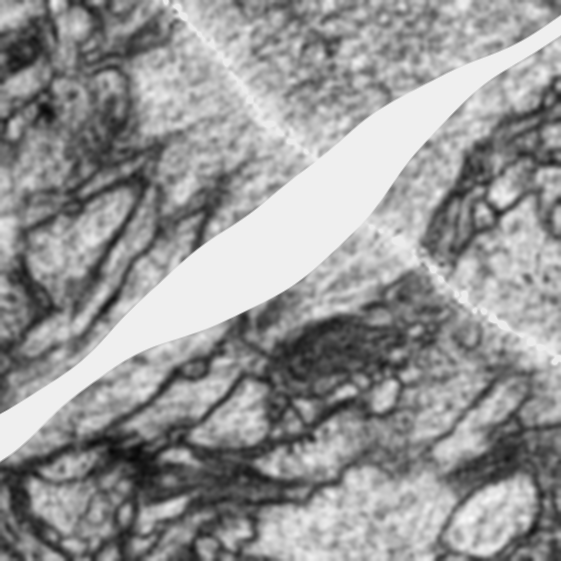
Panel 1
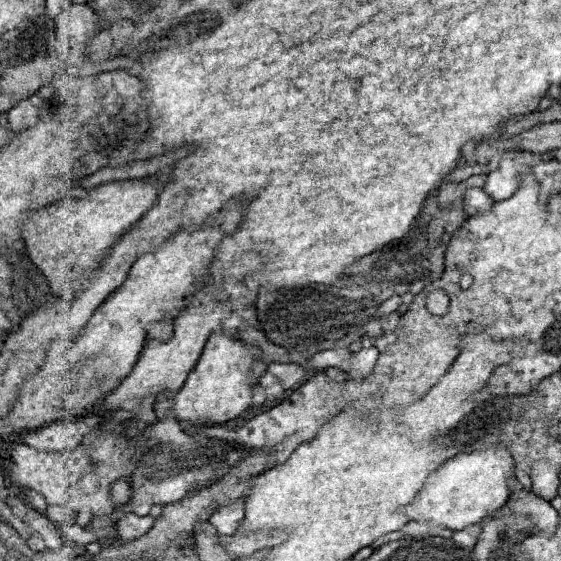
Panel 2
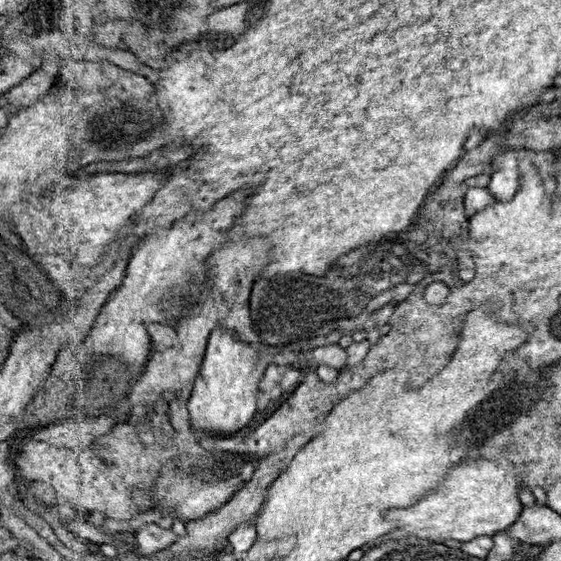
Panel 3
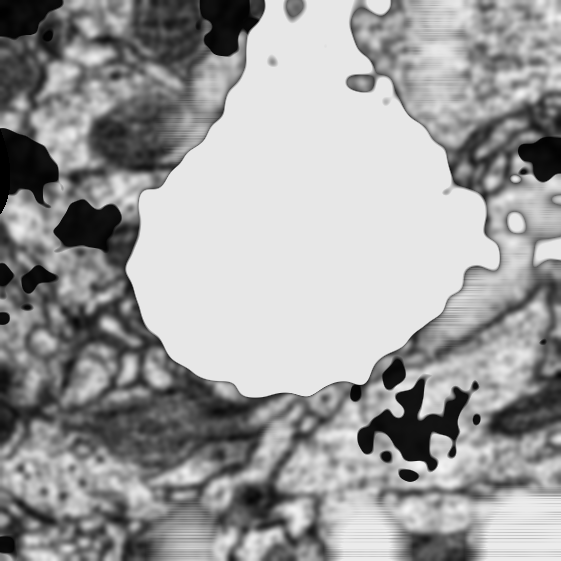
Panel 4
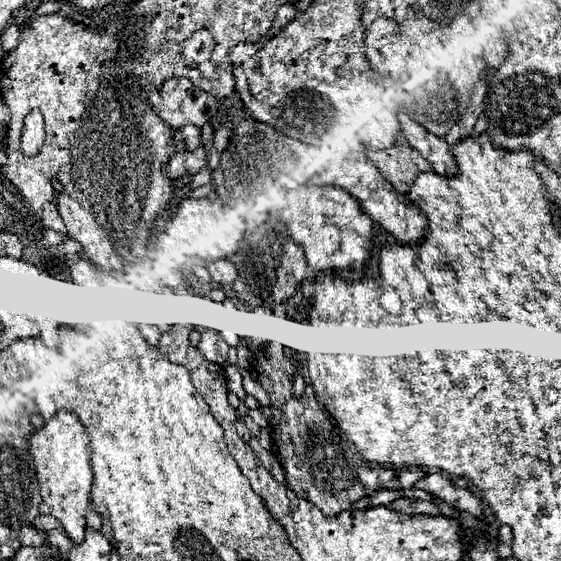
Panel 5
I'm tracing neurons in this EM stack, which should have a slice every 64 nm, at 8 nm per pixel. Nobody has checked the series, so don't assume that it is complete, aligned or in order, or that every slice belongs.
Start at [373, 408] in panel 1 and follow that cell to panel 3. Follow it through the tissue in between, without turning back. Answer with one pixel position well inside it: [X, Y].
[356, 352]

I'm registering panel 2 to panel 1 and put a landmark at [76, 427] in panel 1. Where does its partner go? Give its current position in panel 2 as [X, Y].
[65, 402]

